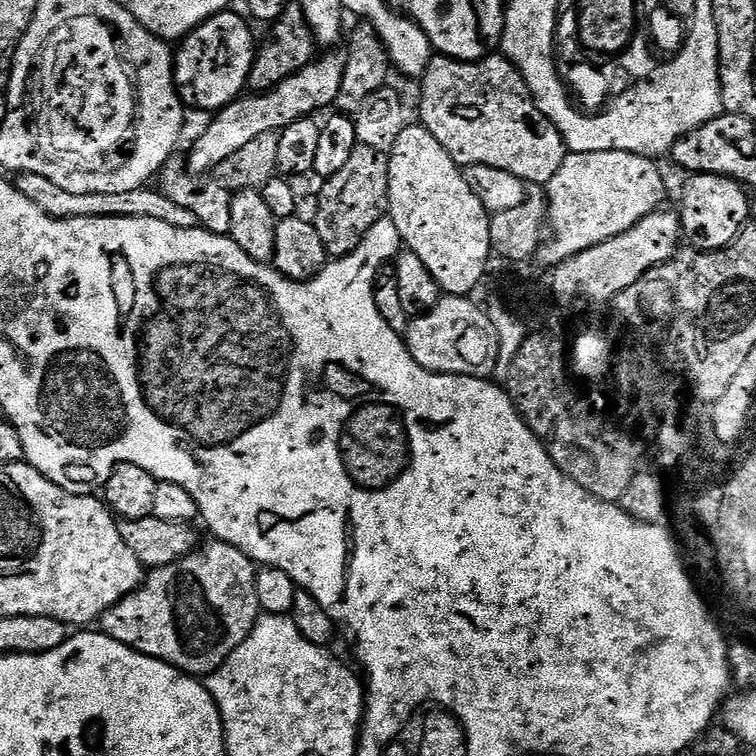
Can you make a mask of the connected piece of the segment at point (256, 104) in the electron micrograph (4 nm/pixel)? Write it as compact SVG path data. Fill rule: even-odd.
M332 50L329 56L321 55L307 64L298 74L286 78L277 88L259 94L244 94L233 104L228 104L211 117L204 128L204 133L192 144L192 153L187 153L186 168L189 172L208 174L217 168L230 154L242 150L253 138L267 132L280 132L290 122L298 122L311 117L319 108L335 105L340 96L343 71L346 70L347 58L340 50Z

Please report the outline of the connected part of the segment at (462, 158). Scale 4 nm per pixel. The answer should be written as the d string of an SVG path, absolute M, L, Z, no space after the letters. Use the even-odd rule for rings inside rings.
M436 54L424 71L422 83L419 123L430 130L438 142L442 142L446 154L450 154L456 164L464 168L494 166L494 170L506 170L506 174L514 174L514 178L529 186L546 186L550 178L558 174L558 166L562 166L569 153L568 145L550 118L542 114L532 99L528 83L511 60L500 54L485 56L483 60L454 60L450 56Z

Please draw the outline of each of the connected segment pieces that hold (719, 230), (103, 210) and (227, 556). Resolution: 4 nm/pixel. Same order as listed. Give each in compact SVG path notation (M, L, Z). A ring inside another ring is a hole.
M692 174L680 192L680 230L683 239L700 252L713 252L730 246L749 223L748 196L745 185L729 176Z
M20 174L15 177L16 188L34 206L38 206L46 214L50 214L59 220L69 220L70 218L94 218L95 216L117 216L118 218L158 218L158 222L167 222L169 226L179 228L197 227L198 221L186 206L178 206L178 202L170 202L163 191L155 187L145 186L138 190L130 190L126 194L70 194L66 190L54 186L47 178L42 178L42 174Z
M212 538L209 541L205 548L204 545L197 547L196 551L170 566L151 569L136 591L110 606L110 610L100 617L98 624L104 635L190 676L206 678L217 672L222 662L226 662L226 658L230 658L230 654L246 642L262 615L262 609L258 602L256 561L224 540Z

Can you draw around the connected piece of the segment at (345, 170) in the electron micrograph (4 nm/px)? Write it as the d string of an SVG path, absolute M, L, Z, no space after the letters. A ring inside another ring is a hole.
M357 143L354 154L338 174L329 176L315 201L314 223L322 246L326 246L329 257L349 256L364 241L366 234L388 216L388 195L390 194L389 153L374 150L374 146Z

